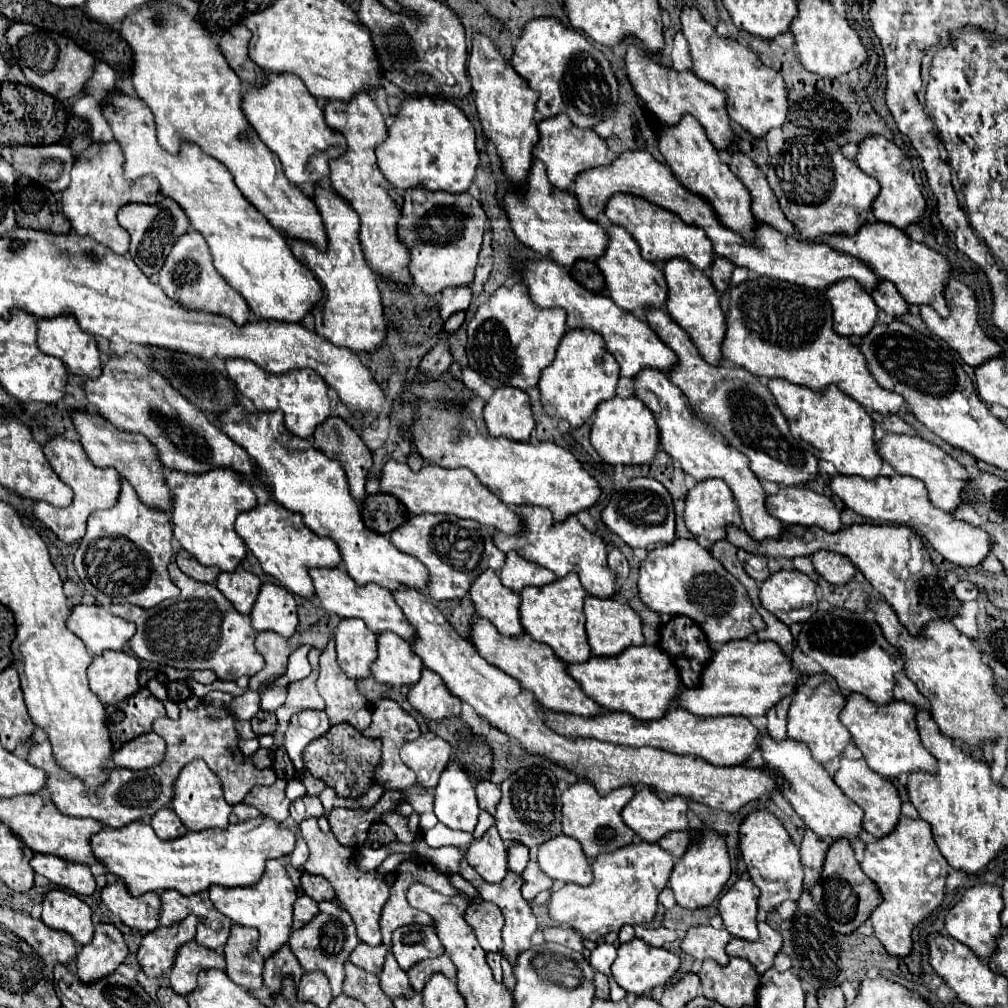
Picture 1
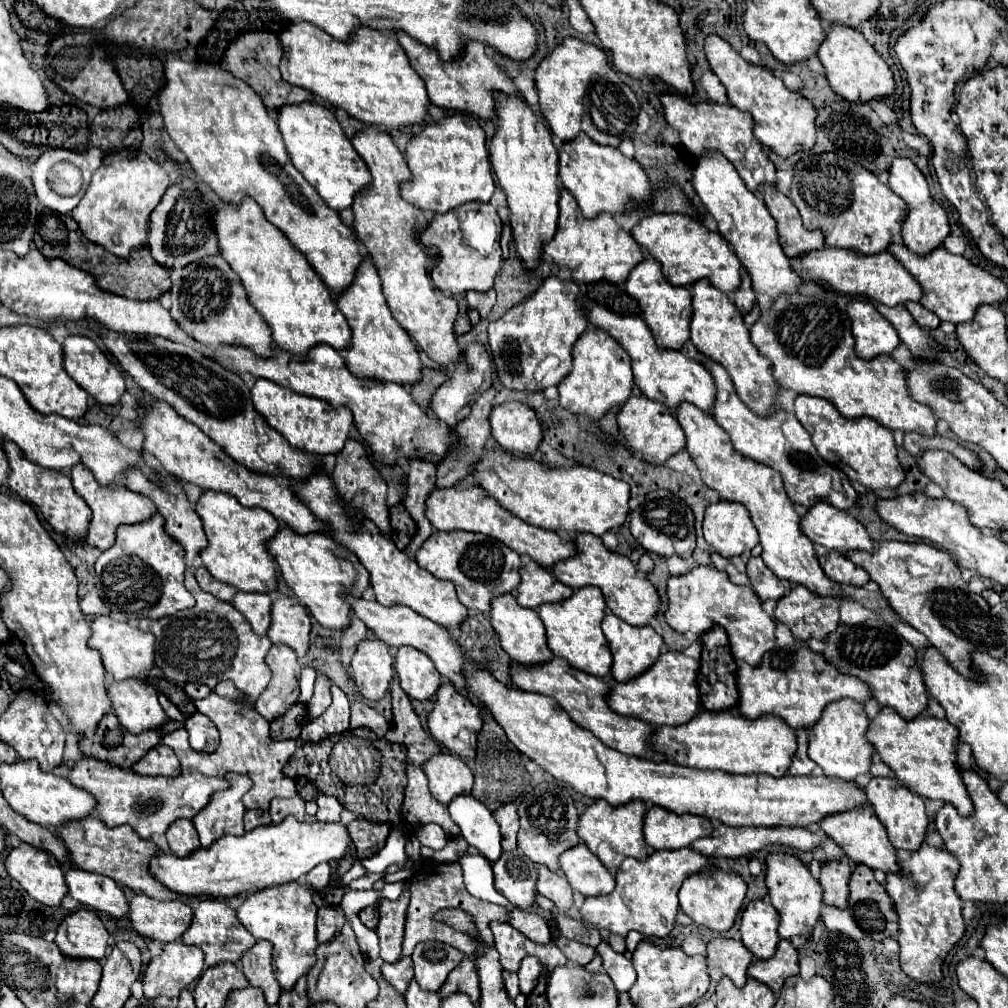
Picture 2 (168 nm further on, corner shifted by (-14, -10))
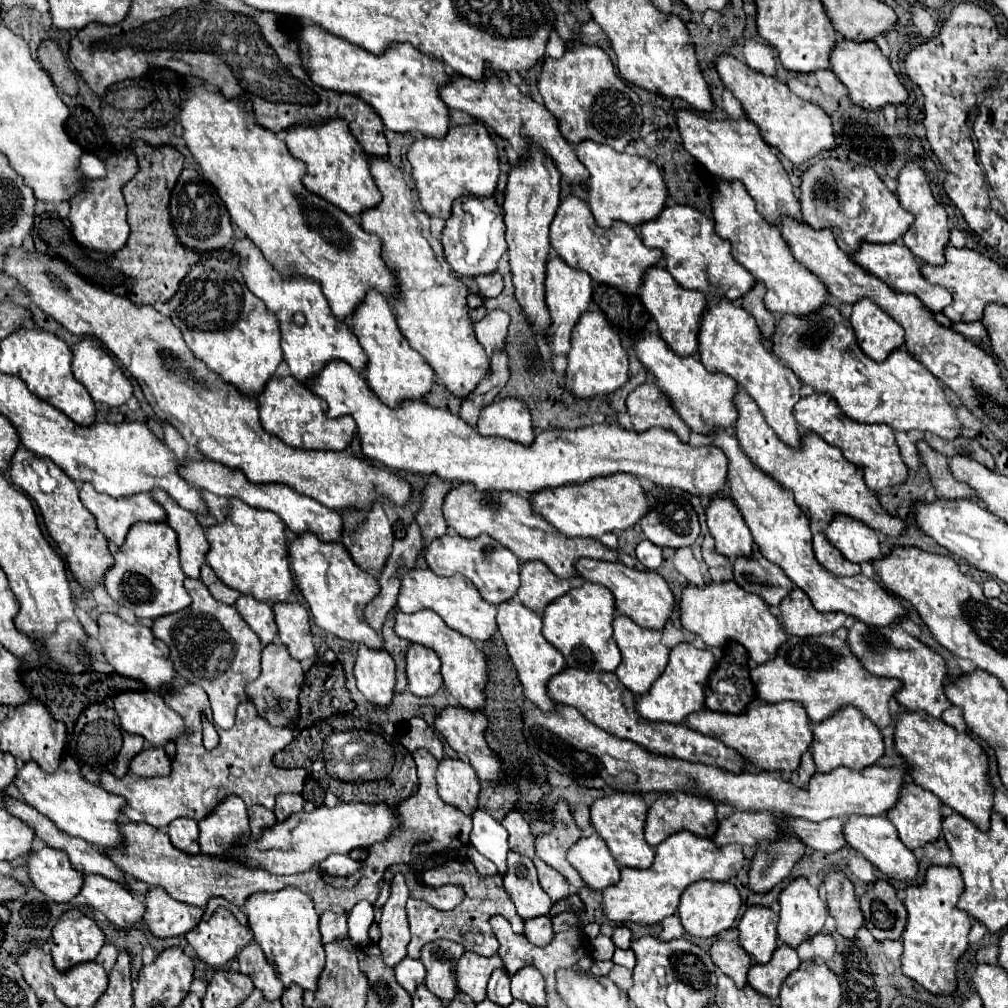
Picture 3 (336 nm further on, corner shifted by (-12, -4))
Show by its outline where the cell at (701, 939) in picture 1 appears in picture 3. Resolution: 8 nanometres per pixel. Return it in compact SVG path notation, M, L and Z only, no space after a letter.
M716 940L710 946L710 956L712 962L726 974L730 976L736 986L744 986L746 984L746 974L748 968L752 964L750 956L742 950L742 946L738 942L726 942L726 940Z

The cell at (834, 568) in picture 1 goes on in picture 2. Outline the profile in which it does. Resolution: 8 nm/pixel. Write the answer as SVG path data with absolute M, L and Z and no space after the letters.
M826 552L820 556L820 564L824 574L838 582L838 584L852 584L852 586L864 586L870 578L868 572L862 566L856 566L848 556L840 552Z

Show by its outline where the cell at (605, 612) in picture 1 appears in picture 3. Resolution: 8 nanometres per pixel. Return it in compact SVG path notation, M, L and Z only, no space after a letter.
M616 616L614 622L614 640L620 648L622 662L616 668L616 676L620 682L632 692L632 694L644 694L652 686L652 682L664 672L666 662L668 662L668 646L662 646L662 632L660 630L648 630L638 626L632 618L628 616Z

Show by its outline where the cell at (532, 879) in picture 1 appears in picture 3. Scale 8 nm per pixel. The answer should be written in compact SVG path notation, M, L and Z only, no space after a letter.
M538 856L534 858L534 864L536 864L536 870L538 870L538 880L540 880L540 886L544 888L544 892L550 896L552 902L558 902L558 900L564 900L572 894L572 888L570 884L566 882L566 878L556 872L554 868L550 868L546 862L542 862Z

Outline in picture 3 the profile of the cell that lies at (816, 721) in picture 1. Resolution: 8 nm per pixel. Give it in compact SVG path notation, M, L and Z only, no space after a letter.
M844 706L836 710L830 718L812 726L814 742L812 742L812 756L816 762L818 772L830 772L838 766L846 766L852 770L862 770L872 766L884 754L884 742L880 730L866 718L858 708Z

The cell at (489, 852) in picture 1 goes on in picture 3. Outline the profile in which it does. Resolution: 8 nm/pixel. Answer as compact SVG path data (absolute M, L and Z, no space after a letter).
M508 852L508 872L502 876L504 888L514 902L518 914L526 918L546 916L552 908L552 900L538 884L536 866L528 856Z

